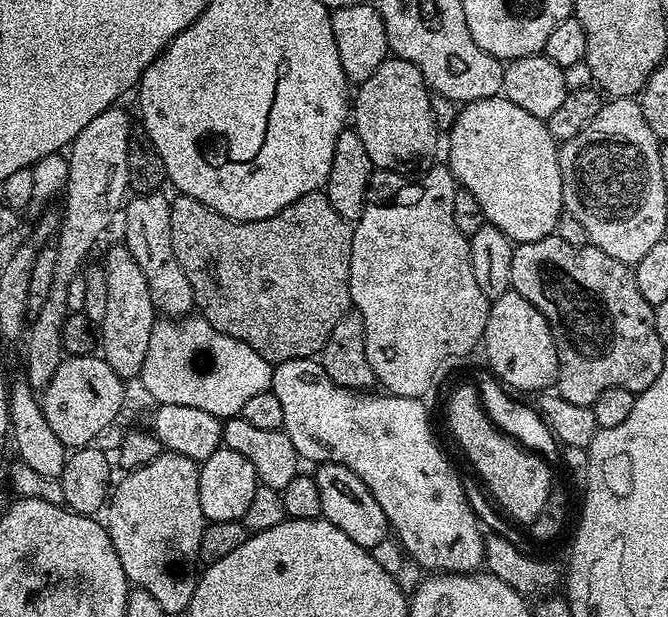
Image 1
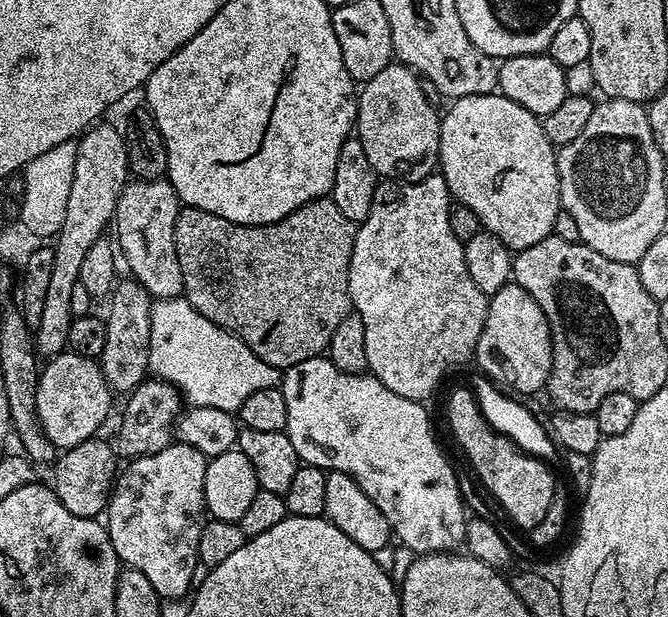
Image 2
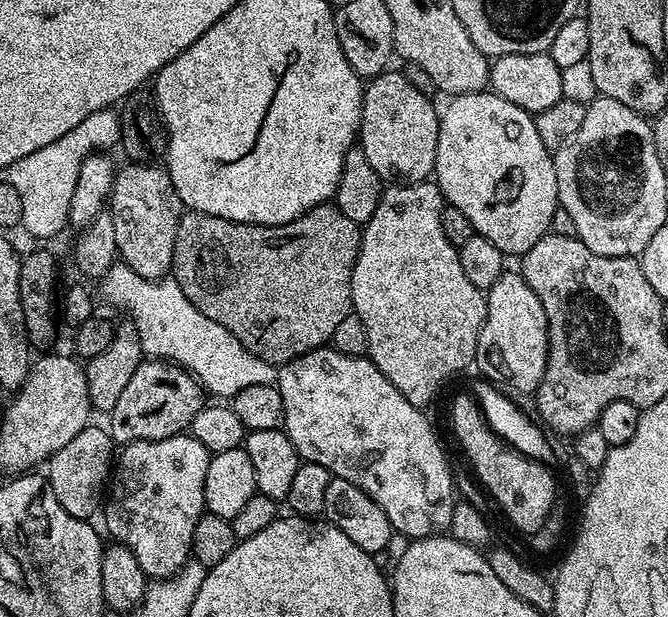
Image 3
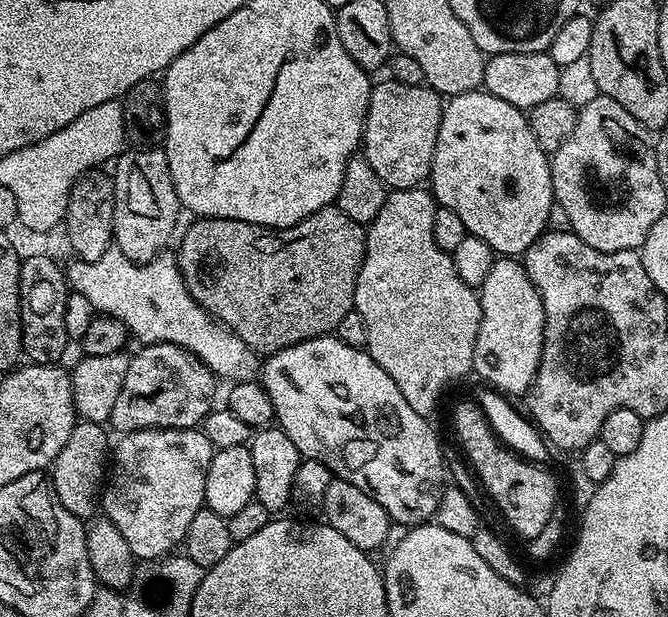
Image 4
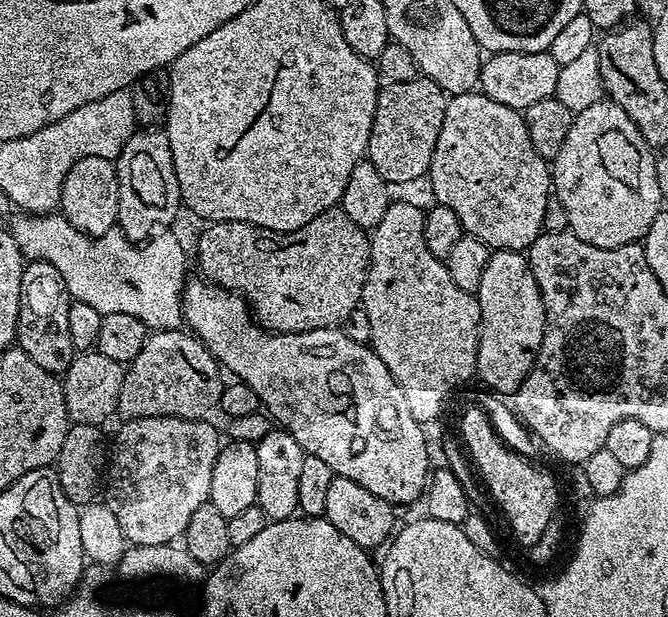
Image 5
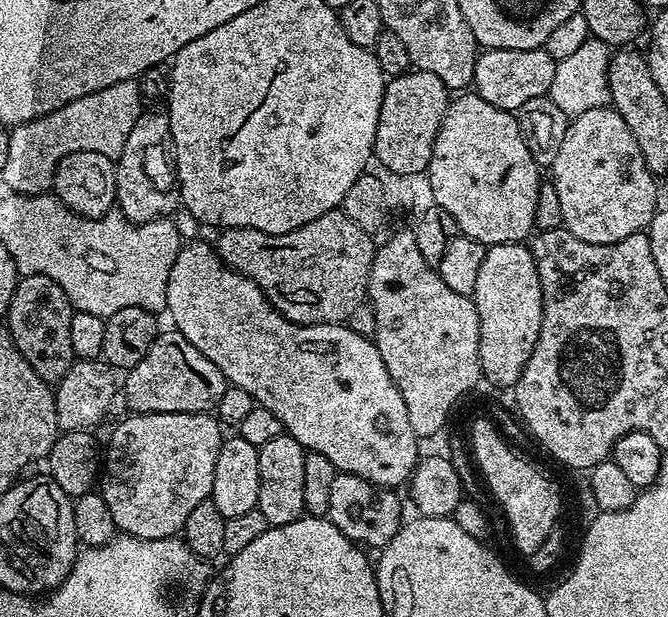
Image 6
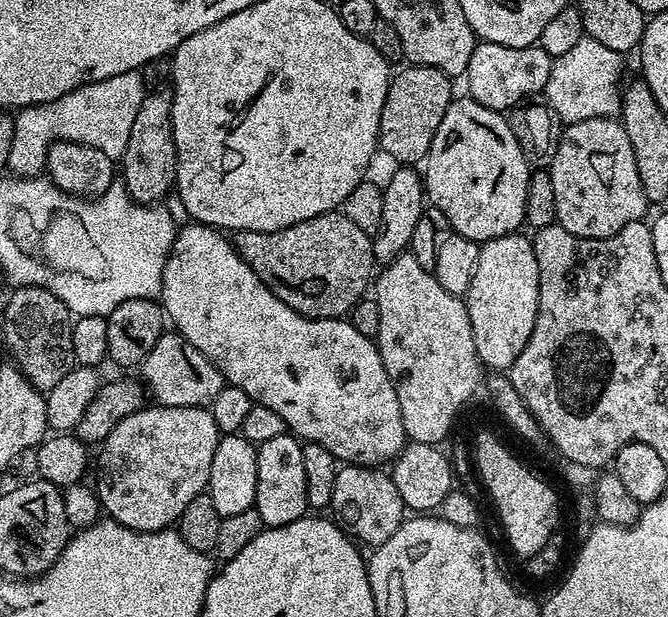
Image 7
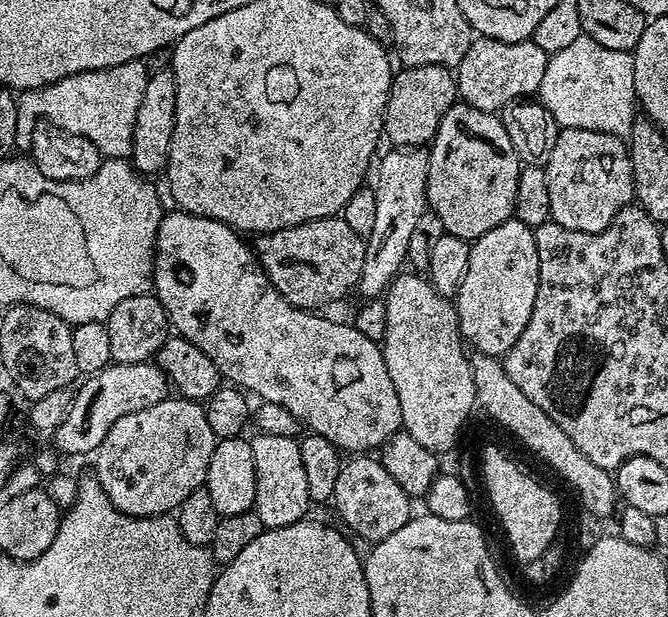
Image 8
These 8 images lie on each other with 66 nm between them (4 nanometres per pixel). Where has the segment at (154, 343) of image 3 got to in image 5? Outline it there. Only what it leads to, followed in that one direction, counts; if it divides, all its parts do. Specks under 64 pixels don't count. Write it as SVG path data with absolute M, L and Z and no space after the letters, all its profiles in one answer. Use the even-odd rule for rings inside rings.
M20 214L17 215L17 217L17 220L13 222L12 226L10 225L10 233L16 239L22 256L29 261L45 260L46 262L50 262L50 266L54 266L54 270L58 270L58 274L63 278L66 290L72 300L86 302L86 306L94 306L94 310L98 310L101 316L114 314L115 312L134 314L134 318L138 318L150 330L181 327L182 313L180 311L180 302L184 294L184 286L186 283L186 275L184 276L184 248L180 245L179 238L172 233L172 230L161 230L157 232L156 235L139 244L129 240L128 237L119 230L106 232L101 236L88 236L85 232L80 232L74 226L70 226L70 222L63 214Z

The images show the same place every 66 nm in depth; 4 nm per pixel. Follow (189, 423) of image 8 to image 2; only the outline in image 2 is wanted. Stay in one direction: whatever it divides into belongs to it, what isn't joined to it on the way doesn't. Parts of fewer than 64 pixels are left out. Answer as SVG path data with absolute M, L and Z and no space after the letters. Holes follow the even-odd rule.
M179 442L167 444L158 450L158 454L127 461L119 469L108 497L106 527L117 558L121 565L138 570L138 574L146 574L150 586L154 586L165 601L180 600L183 592L187 593L194 584L192 578L198 569L198 538L206 519L204 487L208 462L209 457L194 450L194 446Z

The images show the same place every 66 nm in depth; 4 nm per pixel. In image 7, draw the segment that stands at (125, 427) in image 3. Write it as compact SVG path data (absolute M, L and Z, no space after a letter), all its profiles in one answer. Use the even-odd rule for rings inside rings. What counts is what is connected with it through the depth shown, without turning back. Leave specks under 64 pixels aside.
M175 330L165 331L158 342L154 342L154 350L146 354L138 372L144 375L143 387L161 408L208 408L226 386L224 375L216 369L214 362L210 362L202 350L190 346L190 342Z

